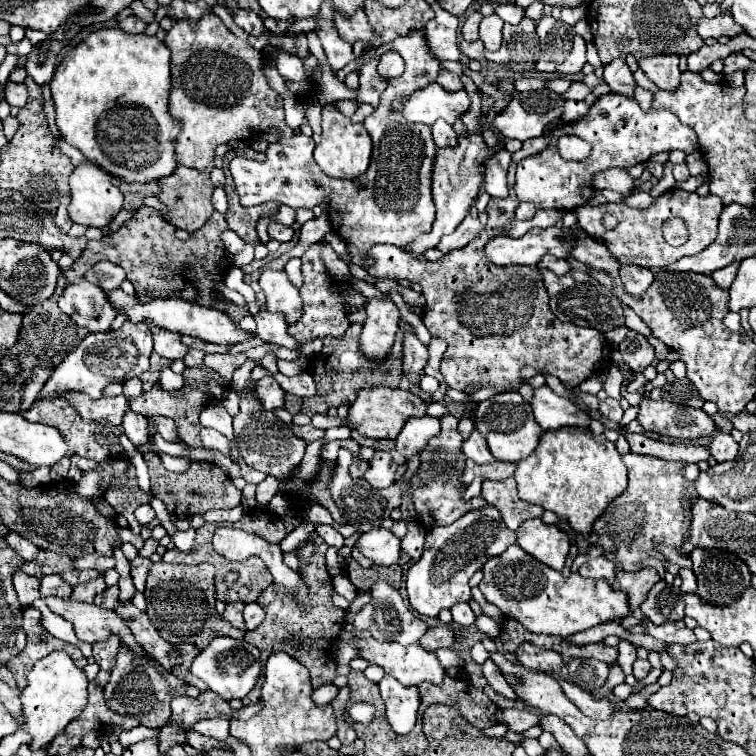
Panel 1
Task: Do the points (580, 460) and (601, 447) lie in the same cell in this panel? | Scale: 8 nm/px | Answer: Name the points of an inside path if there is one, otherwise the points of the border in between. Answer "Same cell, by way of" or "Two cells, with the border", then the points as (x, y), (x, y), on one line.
Same cell, by way of (596, 462)

